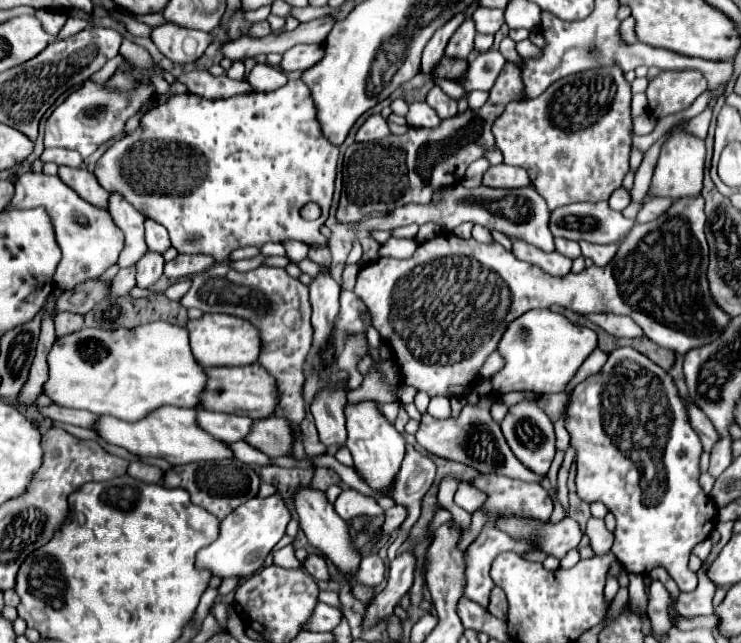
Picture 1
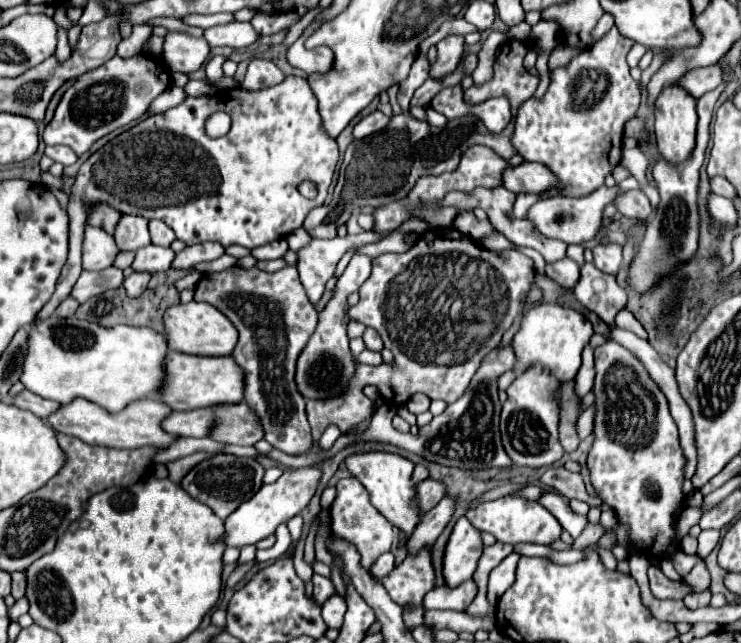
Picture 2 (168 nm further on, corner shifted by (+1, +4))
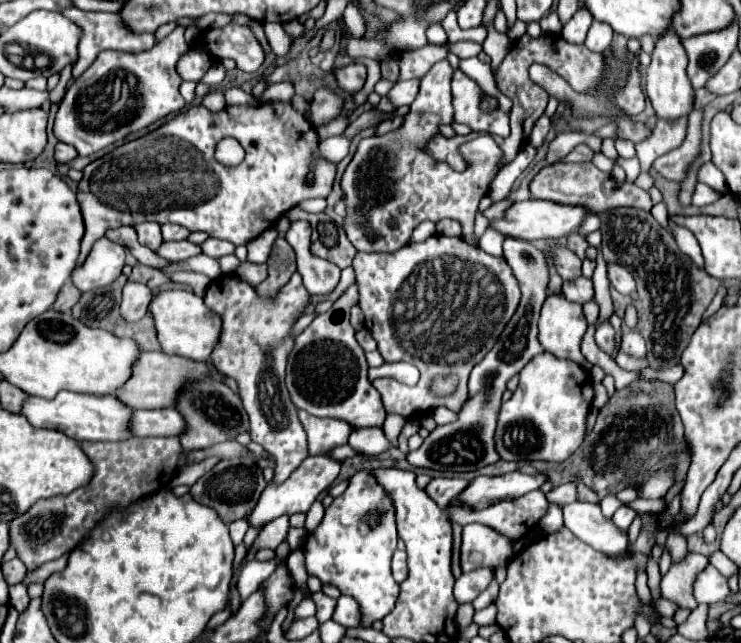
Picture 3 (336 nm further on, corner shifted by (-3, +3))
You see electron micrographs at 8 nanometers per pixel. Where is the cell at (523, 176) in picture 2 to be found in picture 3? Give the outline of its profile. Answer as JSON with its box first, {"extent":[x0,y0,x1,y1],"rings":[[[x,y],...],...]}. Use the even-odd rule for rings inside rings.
{"extent":[530,162,616,212],"rings":[[[558,162],[552,166],[544,166],[530,182],[532,198],[552,200],[558,204],[578,204],[578,206],[588,208],[590,212],[604,210],[604,200],[608,198],[612,188],[616,188],[614,178],[610,174],[598,170],[592,162],[582,162],[582,164]]]}

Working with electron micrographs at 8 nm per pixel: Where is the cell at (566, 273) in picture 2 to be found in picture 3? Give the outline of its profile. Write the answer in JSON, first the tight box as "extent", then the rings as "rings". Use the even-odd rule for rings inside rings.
{"extent":[562,276,594,304],"rings":[[[584,276],[576,278],[576,282],[564,282],[562,290],[564,290],[566,300],[578,302],[578,304],[584,304],[584,302],[588,302],[588,300],[594,298],[592,280],[590,278],[584,278]]]}

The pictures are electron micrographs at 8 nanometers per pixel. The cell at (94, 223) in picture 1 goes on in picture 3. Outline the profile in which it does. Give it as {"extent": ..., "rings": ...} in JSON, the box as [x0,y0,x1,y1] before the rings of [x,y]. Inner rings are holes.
{"extent":[72,238,124,292],"rings":[[[100,238],[94,242],[86,262],[82,268],[76,268],[72,272],[72,282],[80,292],[90,292],[96,288],[102,288],[116,280],[122,274],[124,268],[124,246]]]}

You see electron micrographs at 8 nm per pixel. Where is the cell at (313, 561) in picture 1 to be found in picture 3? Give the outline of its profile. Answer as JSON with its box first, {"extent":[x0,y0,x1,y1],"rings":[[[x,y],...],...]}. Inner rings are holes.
{"extent":[312,590,336,622],"rings":[[[322,590],[320,592],[314,592],[312,594],[312,600],[314,600],[316,608],[318,608],[318,612],[316,612],[318,622],[330,620],[332,618],[332,612],[334,612],[334,606],[336,606],[336,600],[330,598],[330,596],[326,596]]]}

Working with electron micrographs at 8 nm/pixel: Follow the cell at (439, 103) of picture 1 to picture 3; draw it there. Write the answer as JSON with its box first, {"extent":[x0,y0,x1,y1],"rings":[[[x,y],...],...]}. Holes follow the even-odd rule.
{"extent":[452,70,510,138],"rings":[[[456,70],[452,78],[454,122],[468,124],[476,132],[490,132],[506,138],[510,134],[510,112],[498,108],[482,108],[486,92],[464,72]]]}

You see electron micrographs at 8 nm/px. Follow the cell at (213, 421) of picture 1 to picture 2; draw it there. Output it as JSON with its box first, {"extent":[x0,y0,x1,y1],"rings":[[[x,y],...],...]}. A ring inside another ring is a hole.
{"extent":[162,409,214,437],"rings":[[[210,409],[172,411],[164,421],[162,429],[174,437],[206,437],[212,427],[214,413]]]}

